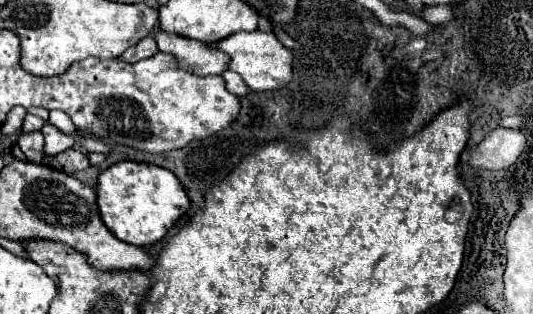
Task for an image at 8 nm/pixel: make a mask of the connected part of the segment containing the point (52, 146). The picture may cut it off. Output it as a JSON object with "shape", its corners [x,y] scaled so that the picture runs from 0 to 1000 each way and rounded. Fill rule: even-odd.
{"shape":[[[84,392],[77,424],[84,430],[84,487],[88,494],[111,494],[114,481],[122,481],[122,475],[141,462],[141,436],[137,430],[126,430],[126,424],[111,417],[96,392]]]}

